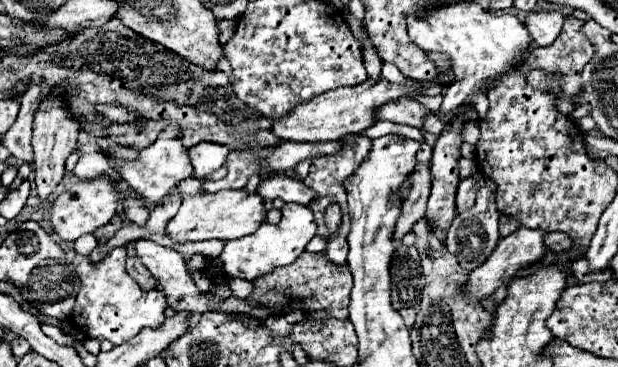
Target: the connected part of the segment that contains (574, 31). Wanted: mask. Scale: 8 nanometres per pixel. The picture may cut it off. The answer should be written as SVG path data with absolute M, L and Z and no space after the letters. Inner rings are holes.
M565 18L563 30L551 46L533 48L523 68L545 68L547 72L561 70L563 92L575 96L581 90L581 70L593 58L593 44L581 32L583 20Z

